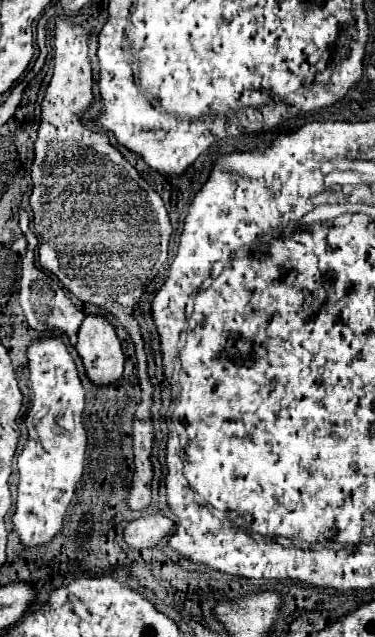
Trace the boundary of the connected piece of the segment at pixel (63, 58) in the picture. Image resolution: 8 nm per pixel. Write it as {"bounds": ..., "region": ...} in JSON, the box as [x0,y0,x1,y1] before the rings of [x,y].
{"bounds":[29,18,171,357],"region":[[[58,18],[55,23],[54,34],[54,72],[55,75],[51,77],[49,81],[49,87],[45,91],[45,99],[41,103],[41,123],[39,123],[39,131],[37,131],[37,141],[35,141],[35,157],[33,157],[33,165],[31,165],[31,179],[33,179],[33,191],[31,191],[31,197],[29,197],[29,205],[31,205],[31,211],[33,211],[33,225],[35,225],[35,233],[37,237],[41,237],[39,241],[39,263],[41,267],[45,267],[47,271],[55,273],[59,277],[59,281],[77,297],[81,299],[83,303],[95,303],[99,307],[105,307],[107,311],[115,313],[119,317],[119,321],[127,327],[127,331],[131,333],[131,339],[135,343],[135,351],[137,351],[137,357],[147,357],[145,355],[145,343],[143,343],[143,335],[139,331],[139,323],[133,315],[135,311],[135,305],[139,303],[141,295],[145,293],[145,287],[149,285],[149,281],[157,275],[161,263],[167,259],[167,243],[169,243],[169,237],[171,237],[171,221],[169,221],[169,215],[167,215],[167,209],[163,205],[163,199],[159,197],[159,193],[139,175],[139,171],[109,143],[109,137],[105,133],[95,133],[95,131],[89,131],[85,125],[81,125],[81,113],[83,109],[89,107],[91,103],[91,87],[93,87],[93,77],[91,77],[91,65],[89,65],[88,57],[88,39],[87,32],[64,18]]]}

